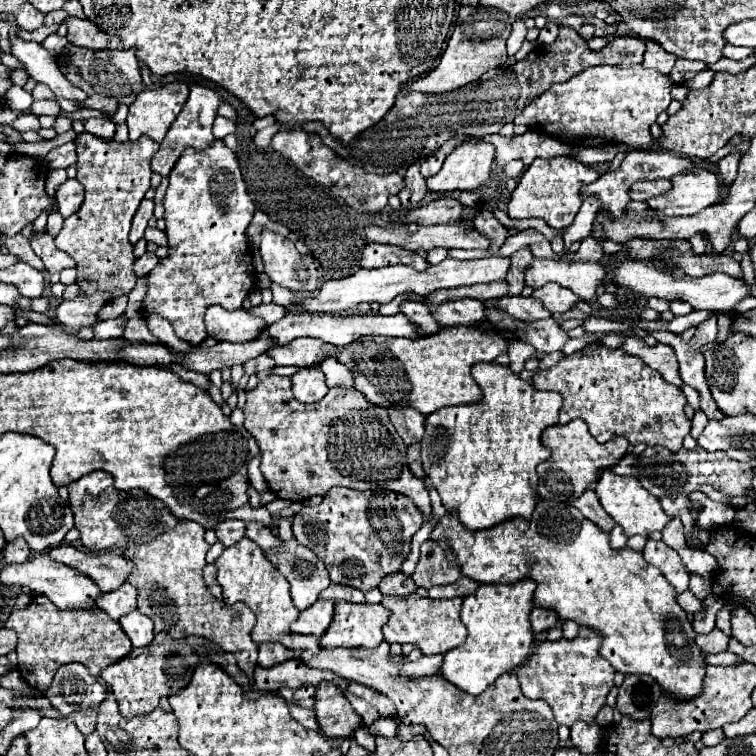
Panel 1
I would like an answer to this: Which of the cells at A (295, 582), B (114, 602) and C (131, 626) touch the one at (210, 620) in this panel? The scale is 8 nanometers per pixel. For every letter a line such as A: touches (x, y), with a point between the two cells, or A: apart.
A: apart
B: touches (135, 590)
C: touches (149, 618)

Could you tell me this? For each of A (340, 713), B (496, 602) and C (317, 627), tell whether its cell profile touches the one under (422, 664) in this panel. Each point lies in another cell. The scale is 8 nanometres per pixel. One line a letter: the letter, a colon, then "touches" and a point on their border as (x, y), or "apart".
A: apart
B: touches (440, 664)
C: apart

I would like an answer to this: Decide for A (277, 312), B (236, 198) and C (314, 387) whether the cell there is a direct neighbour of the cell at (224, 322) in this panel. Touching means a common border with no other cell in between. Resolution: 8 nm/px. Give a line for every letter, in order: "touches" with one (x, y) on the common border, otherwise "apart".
A: touches (259, 316)
B: touches (219, 306)
C: apart

